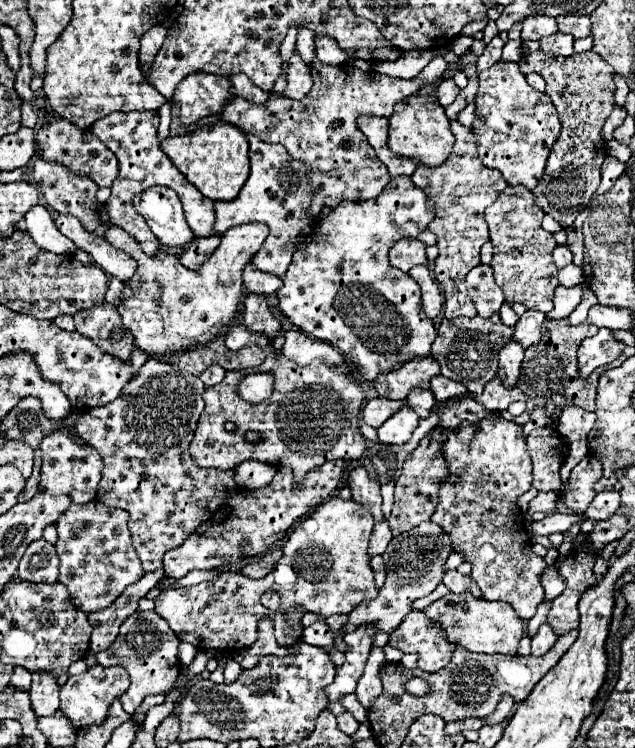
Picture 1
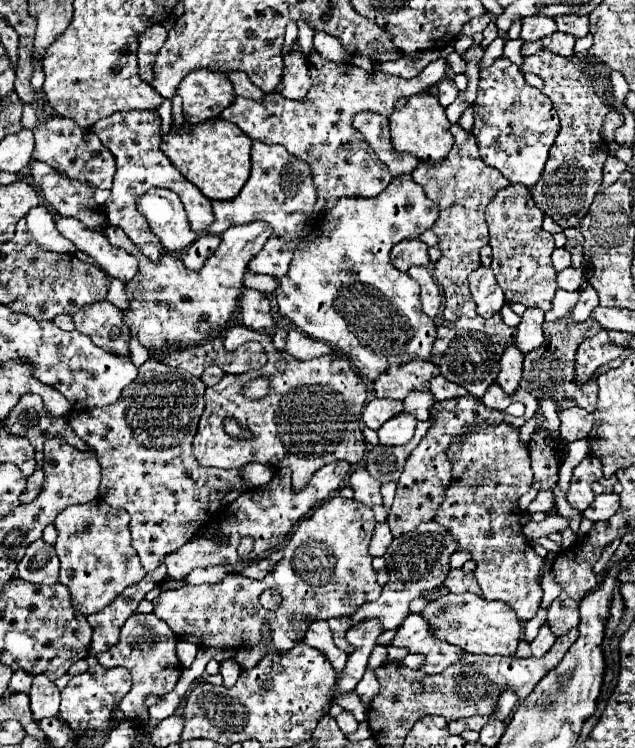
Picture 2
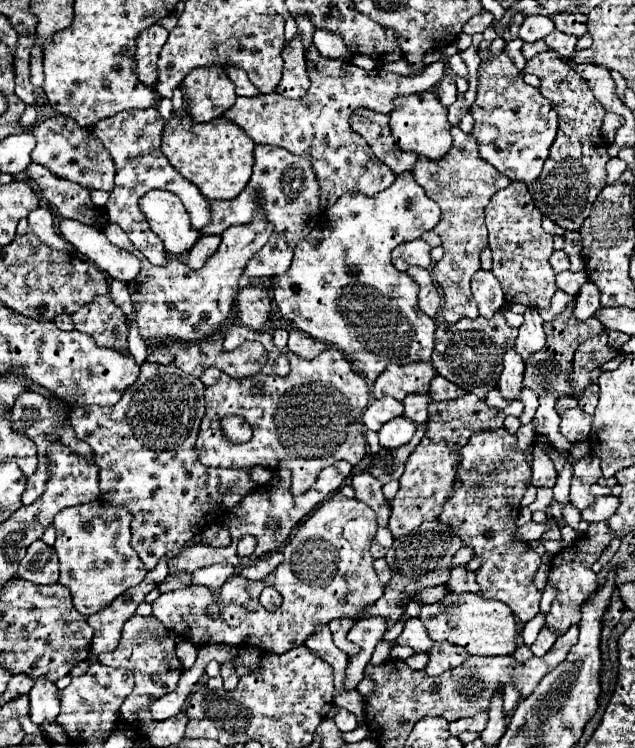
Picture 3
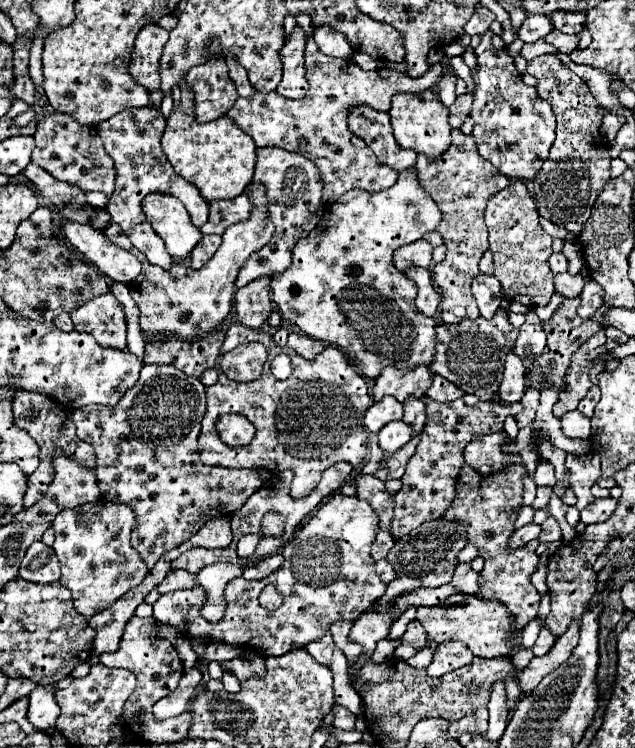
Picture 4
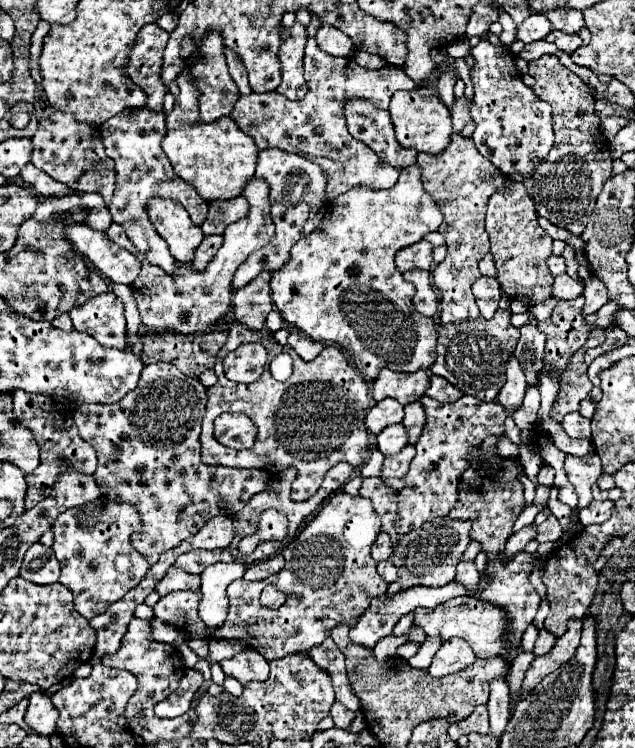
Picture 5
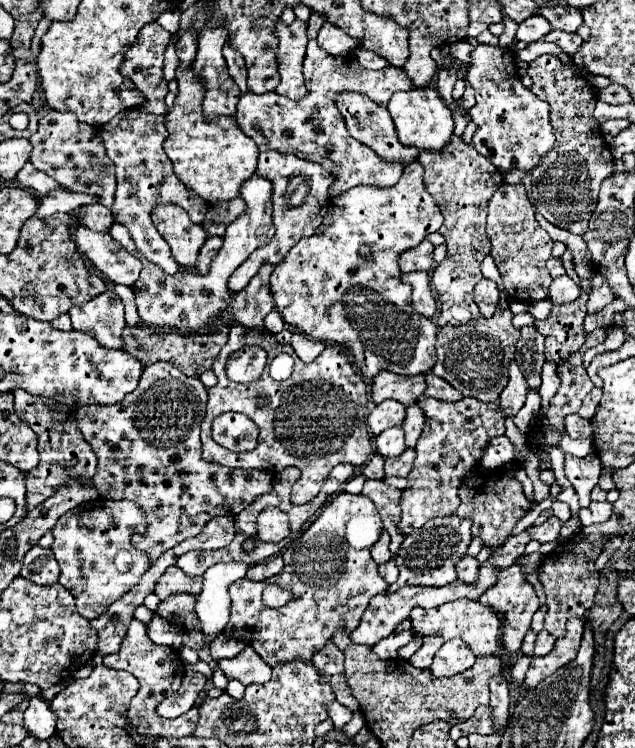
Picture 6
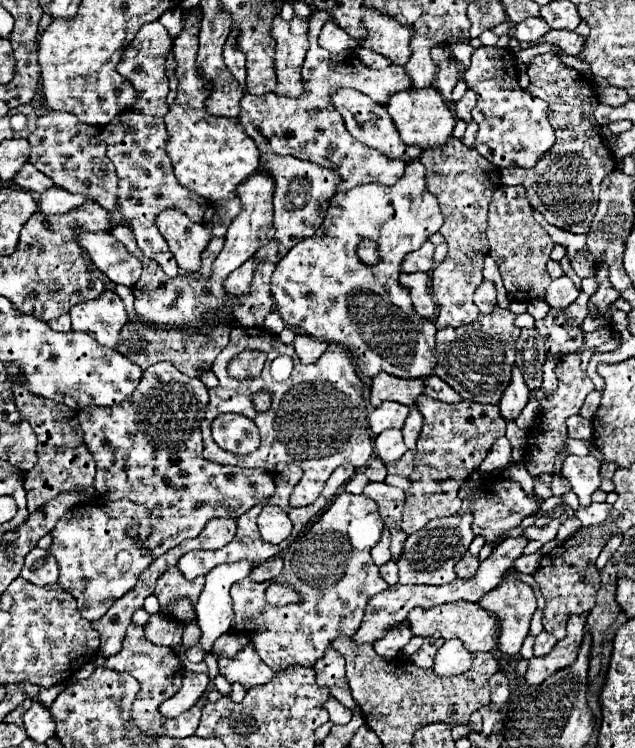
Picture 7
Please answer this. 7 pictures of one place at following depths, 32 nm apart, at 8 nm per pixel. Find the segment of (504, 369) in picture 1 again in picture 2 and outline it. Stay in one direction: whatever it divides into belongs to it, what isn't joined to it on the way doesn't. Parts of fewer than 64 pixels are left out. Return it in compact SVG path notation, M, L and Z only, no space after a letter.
M508 346L502 354L500 360L500 374L498 374L498 384L500 388L510 396L520 388L520 378L522 378L522 362L524 356L516 346Z

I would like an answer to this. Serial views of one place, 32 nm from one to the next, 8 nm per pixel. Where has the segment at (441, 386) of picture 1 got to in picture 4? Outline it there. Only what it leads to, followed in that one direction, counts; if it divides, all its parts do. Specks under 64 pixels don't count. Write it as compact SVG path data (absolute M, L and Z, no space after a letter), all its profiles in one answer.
M432 376L432 386L426 392L426 396L430 396L436 402L452 402L452 400L458 400L462 394L464 392L460 388L456 388L442 376Z

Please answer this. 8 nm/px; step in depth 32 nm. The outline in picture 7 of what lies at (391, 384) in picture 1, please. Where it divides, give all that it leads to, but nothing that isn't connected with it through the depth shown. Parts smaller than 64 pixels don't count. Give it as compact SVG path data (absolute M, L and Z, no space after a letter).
M380 374L372 378L372 388L370 388L370 398L368 402L372 406L380 406L386 400L404 404L404 406L412 406L416 402L416 398L424 392L424 380L416 378L416 380L402 380L396 376L388 376L388 374Z

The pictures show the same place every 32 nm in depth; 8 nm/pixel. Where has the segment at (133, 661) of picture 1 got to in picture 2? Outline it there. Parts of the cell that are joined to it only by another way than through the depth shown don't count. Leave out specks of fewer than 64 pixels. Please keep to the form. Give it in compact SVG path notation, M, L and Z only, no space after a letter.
M132 614L122 626L116 648L110 648L108 652L98 654L96 658L102 666L124 666L126 670L130 670L134 684L132 684L132 690L124 696L120 710L138 730L146 728L148 718L150 718L148 708L144 704L146 696L150 694L164 696L172 692L182 672L182 664L176 656L176 636L156 614Z

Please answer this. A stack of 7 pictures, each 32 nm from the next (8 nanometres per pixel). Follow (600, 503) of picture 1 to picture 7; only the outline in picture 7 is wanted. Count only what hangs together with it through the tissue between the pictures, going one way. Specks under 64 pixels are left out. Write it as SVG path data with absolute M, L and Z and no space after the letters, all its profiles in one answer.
M592 502L590 506L580 506L574 512L574 516L582 522L582 526L592 526L592 524L602 524L608 518L610 510L612 510L612 506L608 502L604 502L604 504Z

